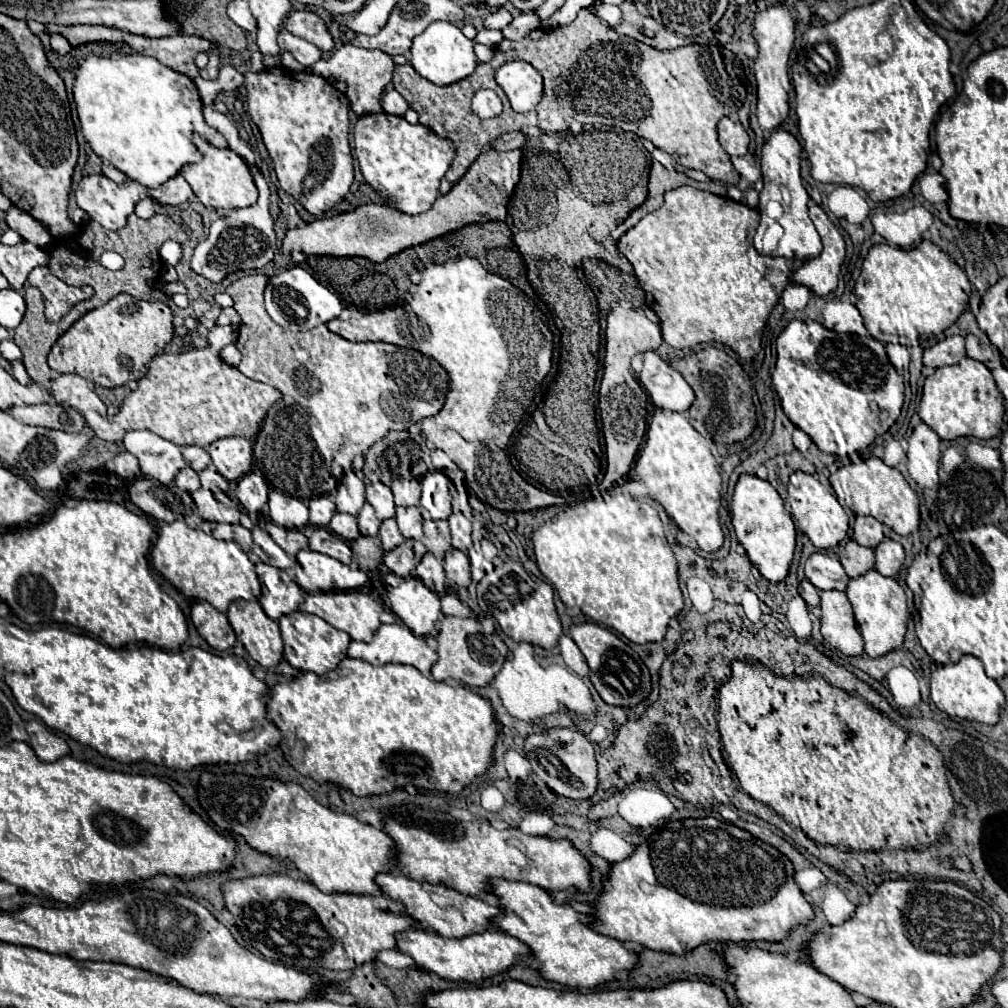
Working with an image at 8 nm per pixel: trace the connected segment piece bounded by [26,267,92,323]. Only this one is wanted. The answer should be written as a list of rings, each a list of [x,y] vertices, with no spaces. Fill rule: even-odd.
[[[34,267],[26,279],[26,287],[40,289],[44,297],[44,313],[46,321],[56,323],[60,321],[76,303],[86,301],[92,297],[90,287],[70,287],[56,275],[50,275],[46,267]]]

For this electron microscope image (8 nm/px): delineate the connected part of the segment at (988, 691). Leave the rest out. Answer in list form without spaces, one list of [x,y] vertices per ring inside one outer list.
[[[964,655],[954,665],[938,665],[930,675],[930,693],[932,693],[934,705],[940,711],[948,713],[950,717],[960,717],[960,719],[988,723],[988,725],[998,723],[1000,709],[1004,707],[1002,689],[996,685],[994,679],[990,679],[984,673],[982,661],[974,655]]]

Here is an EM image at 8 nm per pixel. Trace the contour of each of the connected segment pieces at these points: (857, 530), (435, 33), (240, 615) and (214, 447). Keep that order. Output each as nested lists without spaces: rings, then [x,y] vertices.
[[[856,517],[854,523],[854,541],[862,543],[864,547],[874,549],[884,539],[882,523],[874,517]]]
[[[434,21],[420,35],[414,37],[410,47],[410,65],[424,79],[446,79],[446,85],[452,85],[468,77],[476,69],[478,59],[474,55],[474,41],[466,39],[456,25],[446,21]]]
[[[234,601],[226,617],[236,633],[236,637],[244,643],[246,651],[254,661],[262,667],[278,665],[282,659],[282,637],[278,623],[270,619],[260,603],[254,601]]]
[[[224,437],[208,447],[212,463],[228,481],[240,479],[252,467],[252,441],[244,437]]]

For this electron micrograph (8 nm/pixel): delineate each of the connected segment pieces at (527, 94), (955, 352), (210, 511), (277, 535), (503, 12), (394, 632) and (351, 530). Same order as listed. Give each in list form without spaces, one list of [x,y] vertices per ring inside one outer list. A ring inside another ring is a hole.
[[[510,61],[496,71],[496,83],[504,89],[514,111],[530,111],[542,99],[542,77],[526,61]]]
[[[952,335],[924,351],[924,365],[934,367],[934,369],[944,367],[944,365],[956,365],[962,357],[966,357],[964,337]]]
[[[198,489],[192,493],[202,519],[206,521],[218,521],[218,523],[240,523],[240,515],[242,509],[230,499],[230,497],[222,497],[216,499],[212,491],[206,489]]]
[[[270,521],[264,523],[264,529],[270,533],[270,537],[288,553],[288,555],[296,555],[300,549],[308,547],[308,539],[302,531],[288,531],[284,527],[278,527]]]
[[[500,7],[498,11],[490,13],[486,19],[484,19],[484,27],[486,29],[504,29],[508,23],[512,21],[512,15],[506,7]]]
[[[402,623],[380,625],[370,643],[352,641],[348,647],[348,657],[368,661],[370,665],[386,663],[414,665],[426,677],[430,677],[430,667],[438,659],[436,651],[432,651],[426,645],[424,637],[416,637]]]
[[[336,513],[336,515],[332,517],[332,521],[328,523],[328,527],[330,527],[336,535],[340,535],[342,539],[346,539],[346,541],[354,541],[354,539],[360,535],[356,517],[354,517],[354,515],[346,515],[346,513]]]

